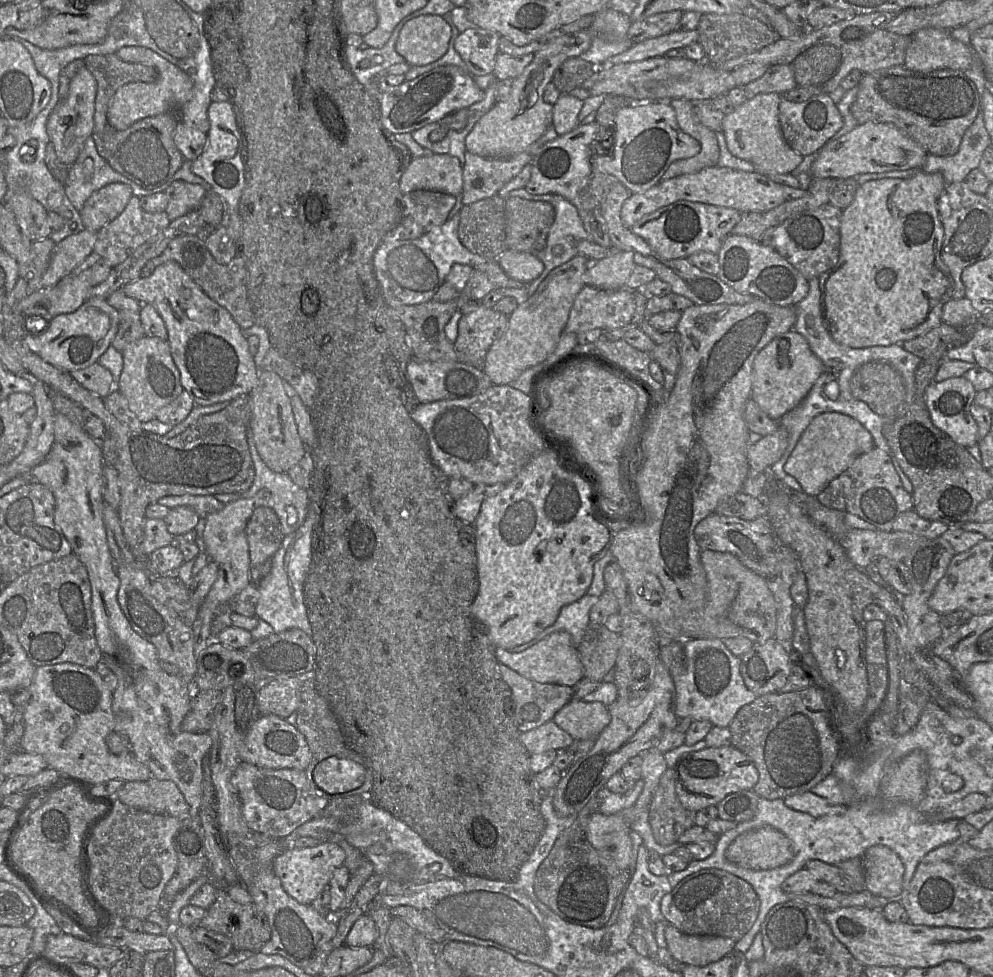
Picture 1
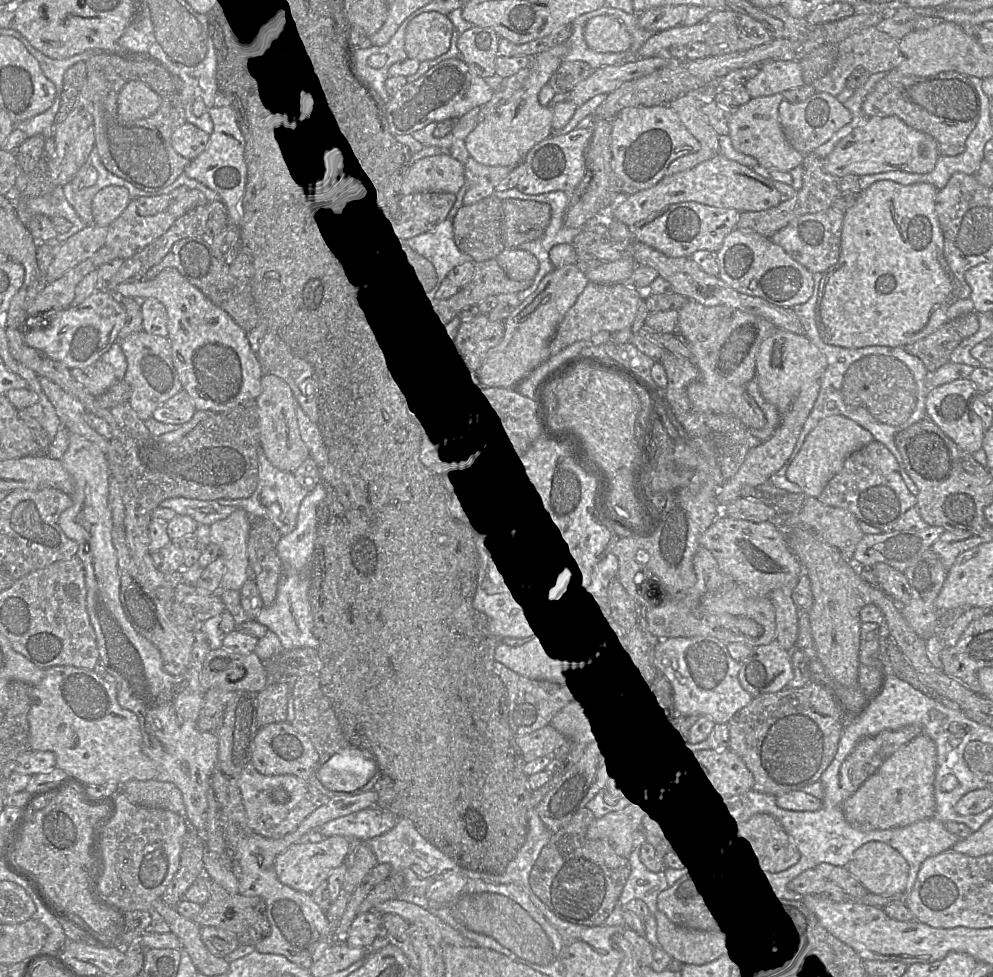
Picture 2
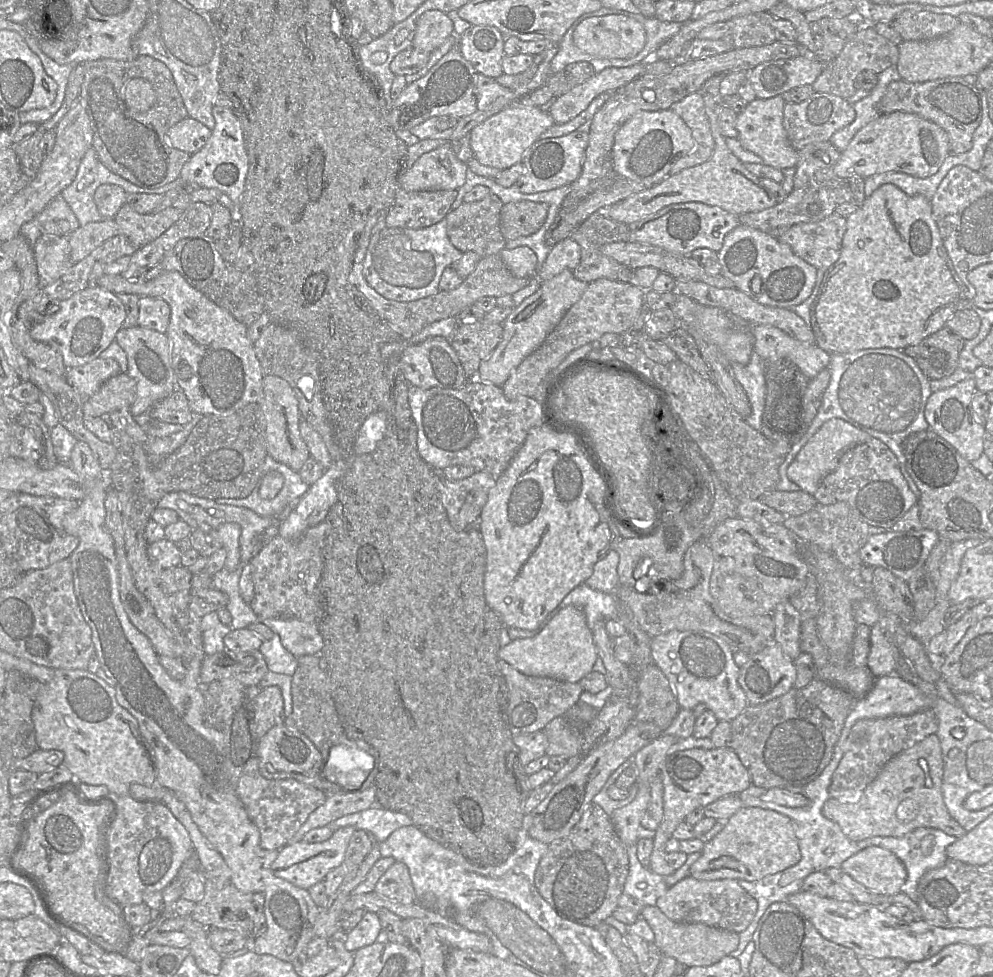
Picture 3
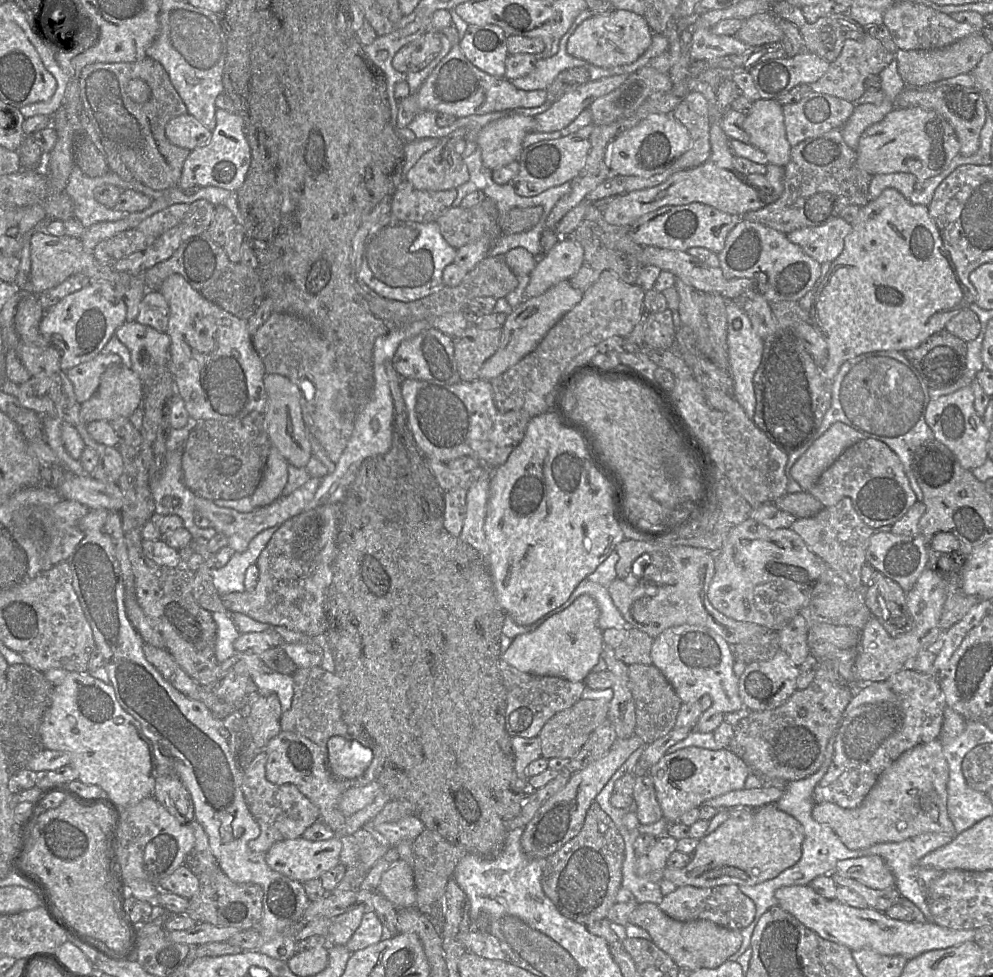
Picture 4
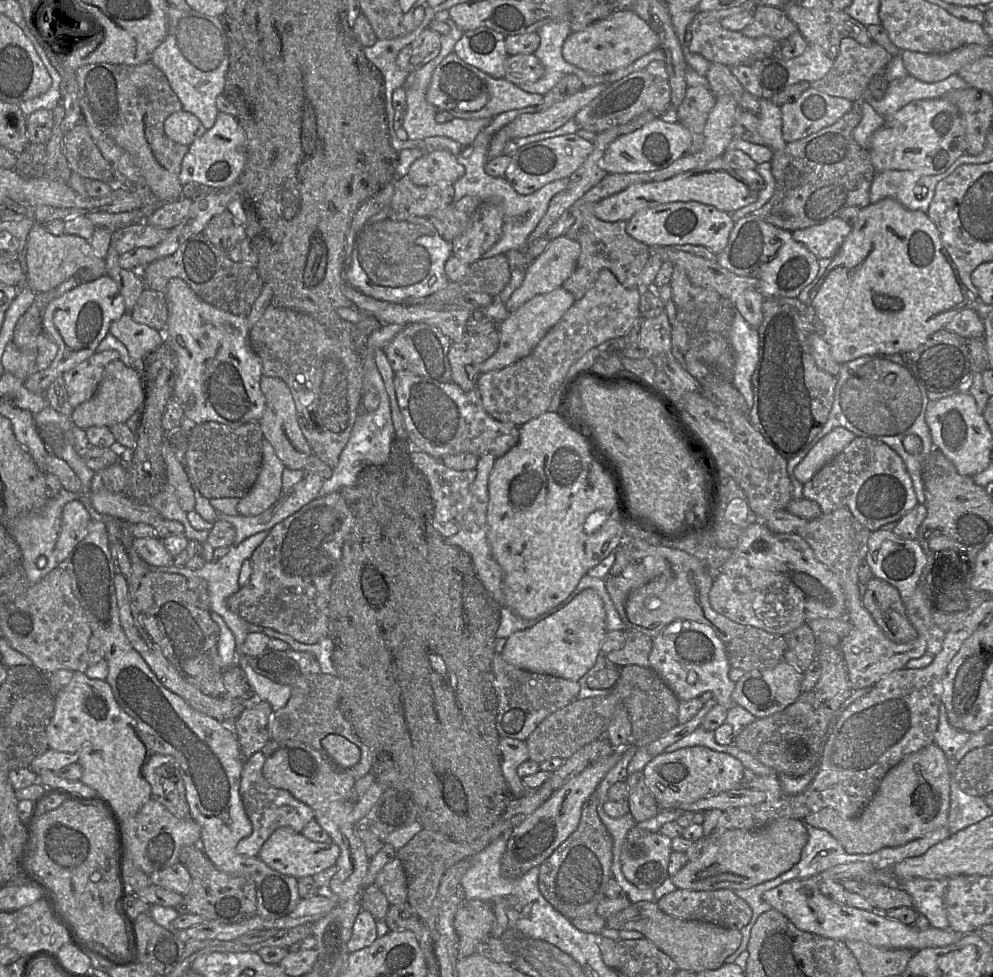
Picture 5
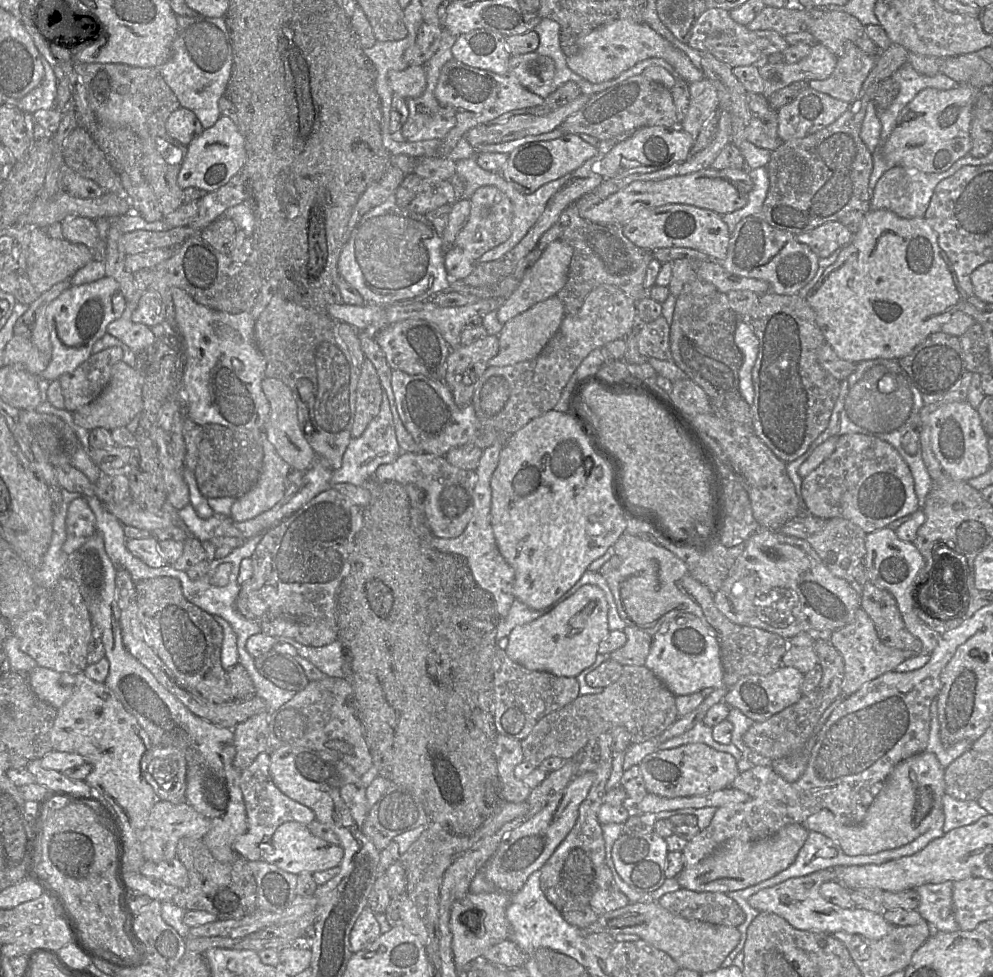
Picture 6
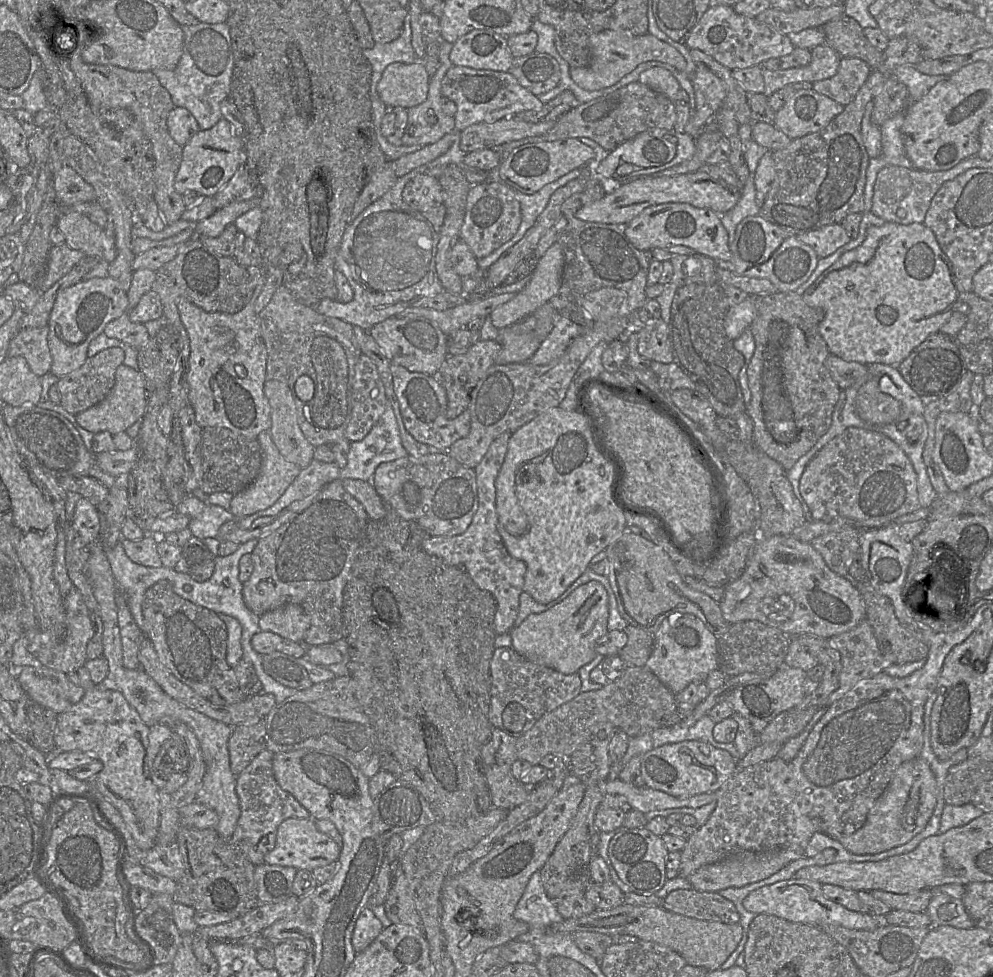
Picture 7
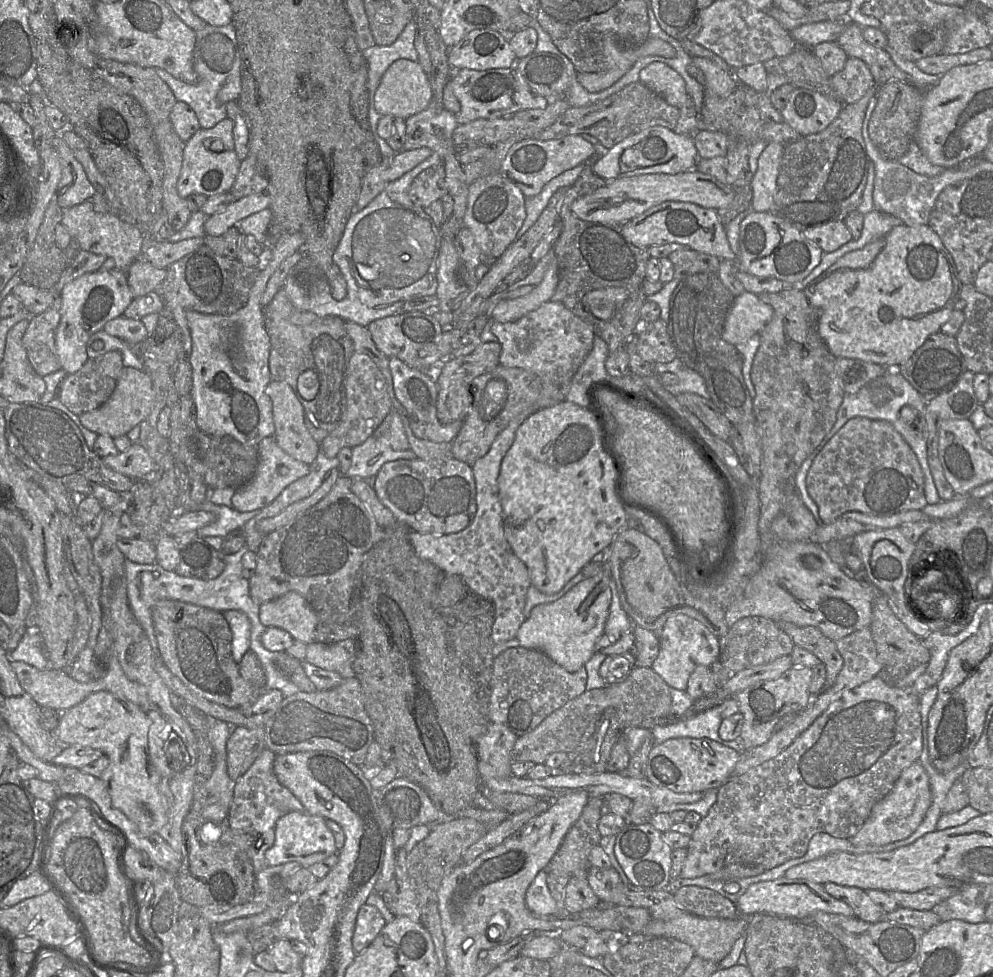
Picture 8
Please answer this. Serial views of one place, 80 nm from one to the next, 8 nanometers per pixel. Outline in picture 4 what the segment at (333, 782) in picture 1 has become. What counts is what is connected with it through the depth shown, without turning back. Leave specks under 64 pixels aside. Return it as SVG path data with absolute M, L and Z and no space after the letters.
M332 736L327 741L326 761L330 773L338 779L360 777L373 759L371 749L355 740Z

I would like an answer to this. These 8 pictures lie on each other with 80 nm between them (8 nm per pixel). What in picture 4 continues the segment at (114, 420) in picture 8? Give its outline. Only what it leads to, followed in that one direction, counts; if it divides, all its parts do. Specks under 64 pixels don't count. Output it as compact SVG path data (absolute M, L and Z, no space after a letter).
M123 364L111 365L102 374L94 395L81 403L80 420L88 424L129 418L142 407L143 394L144 383L131 368Z

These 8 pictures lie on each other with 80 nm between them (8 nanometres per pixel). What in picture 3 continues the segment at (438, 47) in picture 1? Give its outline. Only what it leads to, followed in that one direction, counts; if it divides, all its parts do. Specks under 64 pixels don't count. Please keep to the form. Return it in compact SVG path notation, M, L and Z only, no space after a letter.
M430 10L419 18L413 36L413 47L432 53L454 34L454 25L447 13Z

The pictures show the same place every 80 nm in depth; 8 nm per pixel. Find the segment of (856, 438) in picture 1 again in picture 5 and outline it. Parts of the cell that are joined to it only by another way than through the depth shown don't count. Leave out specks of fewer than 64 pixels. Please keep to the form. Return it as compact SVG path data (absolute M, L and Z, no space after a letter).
M836 427L824 436L794 468L794 475L805 484L827 463L840 454L856 435L844 427Z

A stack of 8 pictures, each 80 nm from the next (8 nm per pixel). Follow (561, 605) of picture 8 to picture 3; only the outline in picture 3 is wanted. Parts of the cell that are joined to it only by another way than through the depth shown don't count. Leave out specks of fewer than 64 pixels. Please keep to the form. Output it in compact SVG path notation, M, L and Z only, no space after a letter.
M574 606L560 610L534 637L519 638L501 647L498 656L524 675L565 682L579 682L593 671L598 658L592 630L583 611Z

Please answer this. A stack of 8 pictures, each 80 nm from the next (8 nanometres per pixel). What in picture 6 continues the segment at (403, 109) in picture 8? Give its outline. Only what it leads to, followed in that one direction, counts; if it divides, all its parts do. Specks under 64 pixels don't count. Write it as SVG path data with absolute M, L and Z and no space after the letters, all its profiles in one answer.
M409 66L401 71L390 71L389 85L394 93L404 99L417 98L425 91L425 66Z

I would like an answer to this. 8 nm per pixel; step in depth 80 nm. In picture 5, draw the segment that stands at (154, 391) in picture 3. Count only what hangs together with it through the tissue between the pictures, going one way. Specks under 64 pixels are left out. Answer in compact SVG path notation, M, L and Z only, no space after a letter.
M128 312L110 325L109 332L125 345L133 362L132 366L139 372L142 359L166 341L162 331L136 322Z

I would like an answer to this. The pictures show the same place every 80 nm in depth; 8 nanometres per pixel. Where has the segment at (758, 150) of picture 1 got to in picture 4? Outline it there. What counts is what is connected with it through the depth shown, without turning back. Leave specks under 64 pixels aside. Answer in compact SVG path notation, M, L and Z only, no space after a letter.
M775 99L753 102L743 122L750 144L762 151L770 164L785 167L791 146L786 138L783 107Z

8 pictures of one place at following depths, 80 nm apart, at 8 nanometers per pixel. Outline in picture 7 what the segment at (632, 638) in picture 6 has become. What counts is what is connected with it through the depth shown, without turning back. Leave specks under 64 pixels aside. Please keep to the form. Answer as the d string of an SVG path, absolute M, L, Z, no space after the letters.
M633 626L624 629L628 640L618 655L627 666L644 667L653 651L654 636Z

